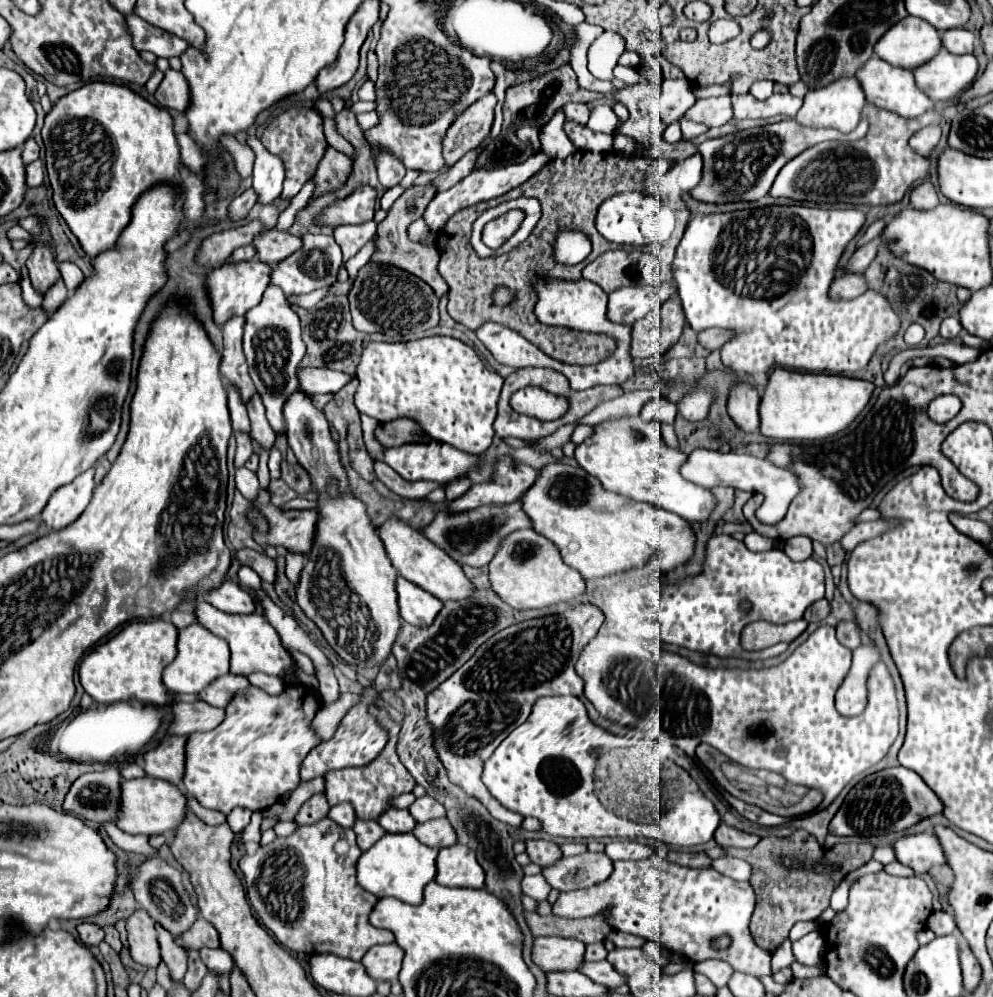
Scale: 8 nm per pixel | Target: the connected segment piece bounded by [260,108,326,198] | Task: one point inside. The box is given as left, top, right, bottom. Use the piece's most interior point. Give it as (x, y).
(296, 136)

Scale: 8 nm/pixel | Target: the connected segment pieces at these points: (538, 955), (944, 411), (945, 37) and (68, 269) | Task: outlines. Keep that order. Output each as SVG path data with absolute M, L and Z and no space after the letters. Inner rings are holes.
M540 936L540 938L534 938L532 960L544 972L572 972L582 966L584 952L586 952L586 944L578 940Z
M938 396L928 404L928 416L934 422L948 422L960 412L960 406L958 396Z
M956 28L942 34L942 46L952 54L972 54L974 38L976 36L970 30Z
M60 262L60 264L58 264L58 270L60 270L60 274L62 274L62 280L64 280L68 292L72 294L72 292L76 290L76 286L78 286L78 284L82 282L82 278L84 278L82 270L80 270L74 262Z

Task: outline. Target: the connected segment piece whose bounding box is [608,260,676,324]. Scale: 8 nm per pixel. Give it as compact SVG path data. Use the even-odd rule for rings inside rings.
M670 260L662 264L662 284L660 286L642 286L634 284L630 288L618 288L610 294L608 302L608 318L622 324L634 324L638 318L646 316L646 312L658 308L664 300L676 294L676 282L668 278Z

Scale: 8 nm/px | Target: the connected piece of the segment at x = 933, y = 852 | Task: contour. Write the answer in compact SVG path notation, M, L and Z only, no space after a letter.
M934 834L902 836L898 842L894 842L894 852L896 860L914 868L916 874L924 874L932 866L946 864L946 856Z

